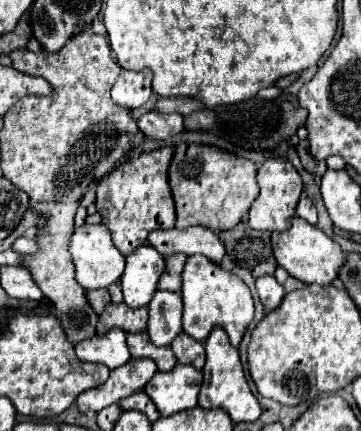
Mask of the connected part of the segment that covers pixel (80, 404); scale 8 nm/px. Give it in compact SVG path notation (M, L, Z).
M129 359L119 369L113 369L109 379L77 397L77 409L81 413L99 413L101 409L119 403L121 399L145 389L145 383L157 373L157 365L151 359Z

